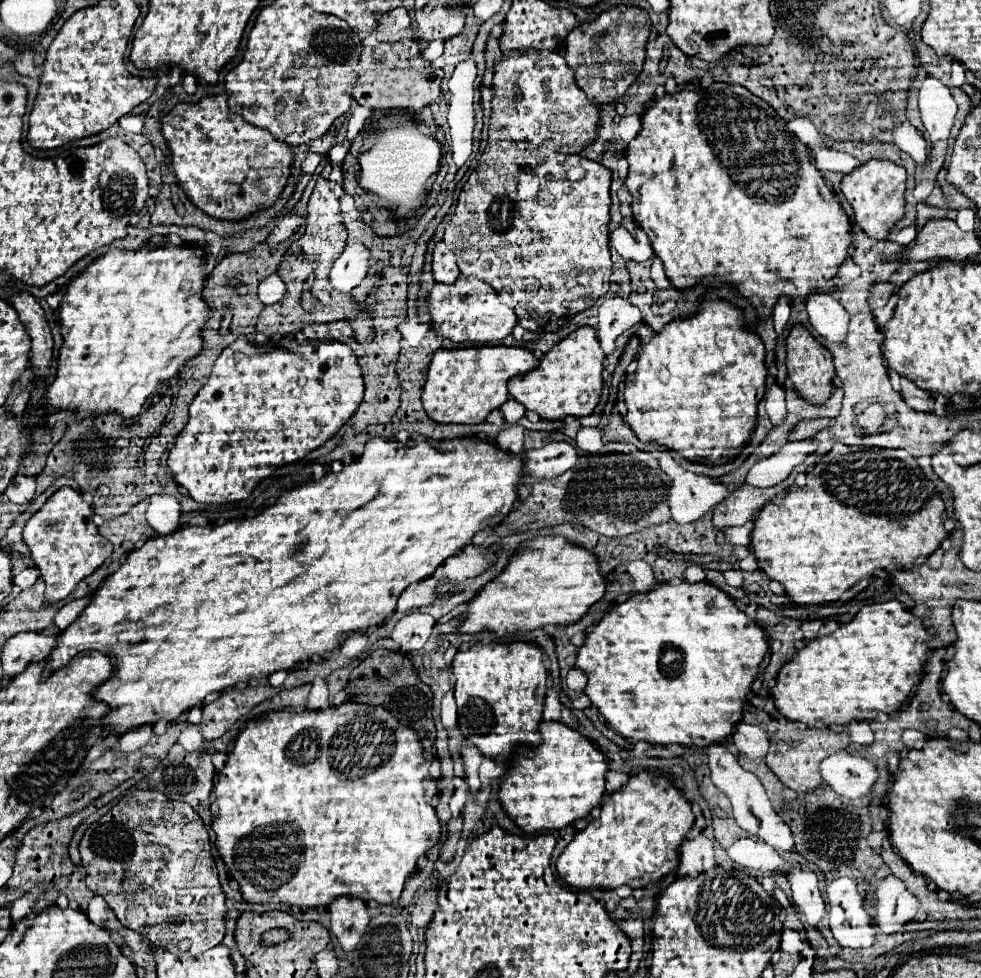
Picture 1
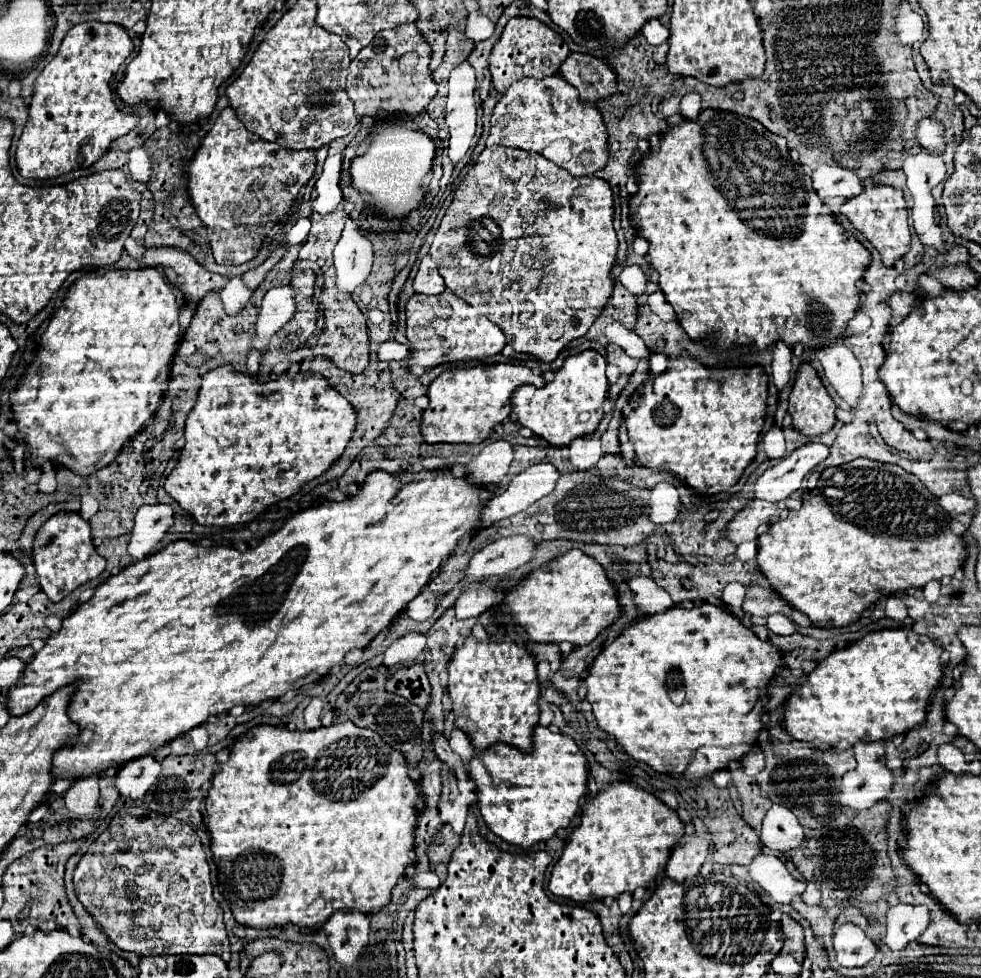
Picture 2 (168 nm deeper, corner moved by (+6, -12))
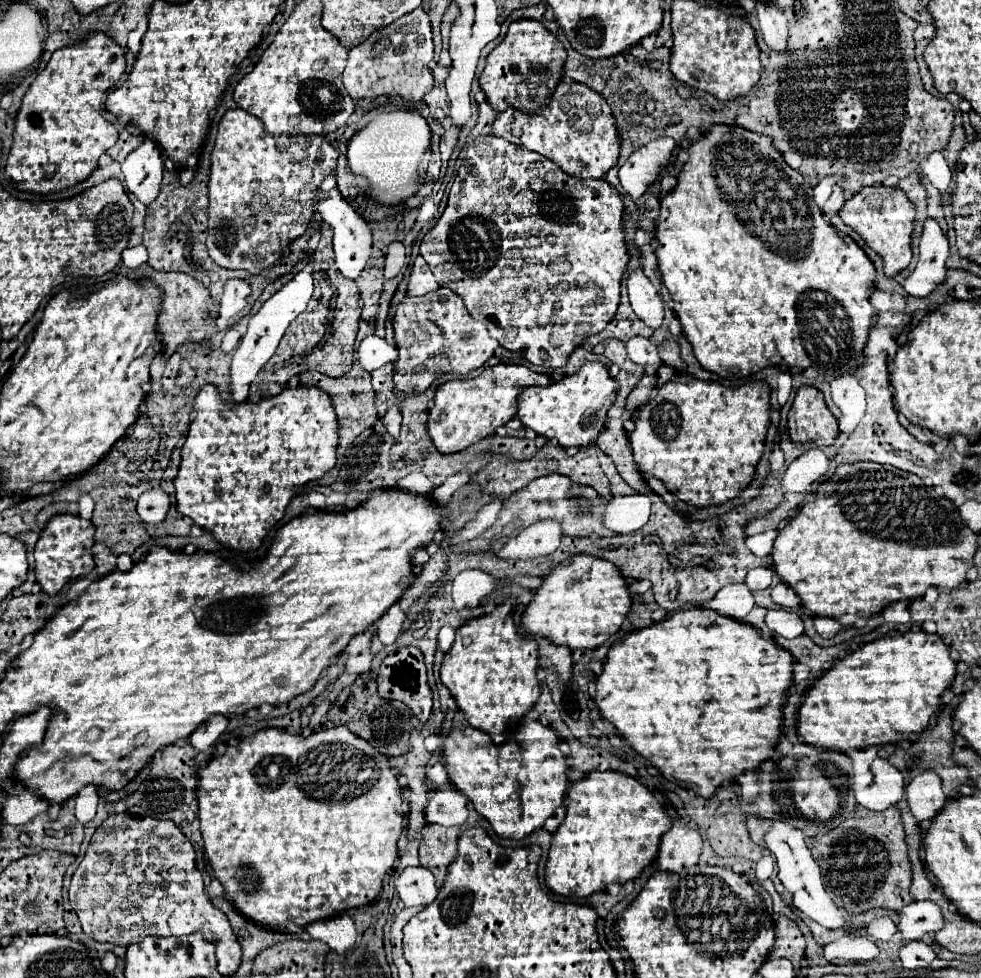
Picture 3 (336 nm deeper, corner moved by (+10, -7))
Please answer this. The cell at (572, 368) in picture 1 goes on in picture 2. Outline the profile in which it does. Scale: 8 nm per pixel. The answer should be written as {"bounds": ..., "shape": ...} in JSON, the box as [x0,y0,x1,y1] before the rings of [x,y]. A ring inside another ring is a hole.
{"bounds":[512,349,608,445],"shape":[[[594,349],[568,355],[564,365],[554,373],[554,379],[544,387],[538,389],[532,385],[520,385],[512,395],[512,411],[518,415],[522,427],[528,427],[534,435],[542,437],[550,445],[568,445],[572,439],[598,429],[598,423],[604,415],[604,397],[608,391],[604,369],[606,359]]]}

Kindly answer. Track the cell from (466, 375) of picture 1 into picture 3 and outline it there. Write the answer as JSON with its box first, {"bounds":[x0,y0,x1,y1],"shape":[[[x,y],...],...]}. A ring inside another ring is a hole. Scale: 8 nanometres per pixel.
{"bounds":[428,364,550,454],"shape":[[[496,364],[486,368],[472,380],[452,380],[438,388],[434,408],[430,410],[428,432],[442,454],[456,454],[476,444],[478,440],[492,436],[498,426],[504,426],[516,416],[518,396],[526,386],[548,386],[550,378],[540,372],[532,372],[526,366]]]}

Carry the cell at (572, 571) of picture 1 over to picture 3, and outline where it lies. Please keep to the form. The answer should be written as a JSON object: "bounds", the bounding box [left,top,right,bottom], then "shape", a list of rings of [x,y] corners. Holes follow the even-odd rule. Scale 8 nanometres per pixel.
{"bounds":[522,554,632,650],"shape":[[[578,554],[558,564],[536,590],[532,602],[526,606],[522,626],[528,634],[542,634],[554,644],[572,650],[594,650],[616,634],[630,612],[632,596],[620,570],[612,562]]]}

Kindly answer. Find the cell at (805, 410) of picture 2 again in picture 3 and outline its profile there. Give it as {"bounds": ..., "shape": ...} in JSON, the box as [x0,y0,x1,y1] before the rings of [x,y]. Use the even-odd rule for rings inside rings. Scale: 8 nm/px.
{"bounds":[788,386,838,446],"shape":[[[802,386],[796,392],[794,404],[788,412],[790,440],[796,444],[814,442],[816,446],[832,446],[838,430],[838,420],[828,410],[820,390]]]}

